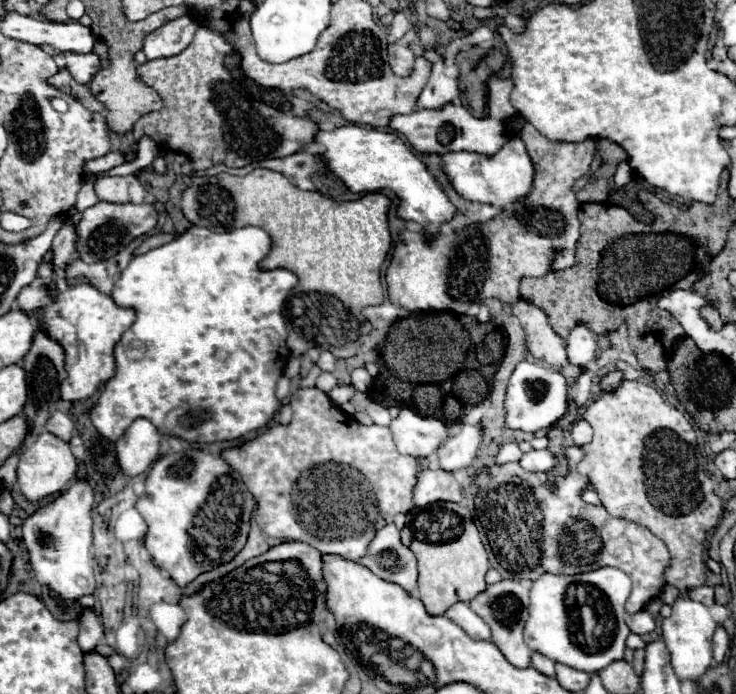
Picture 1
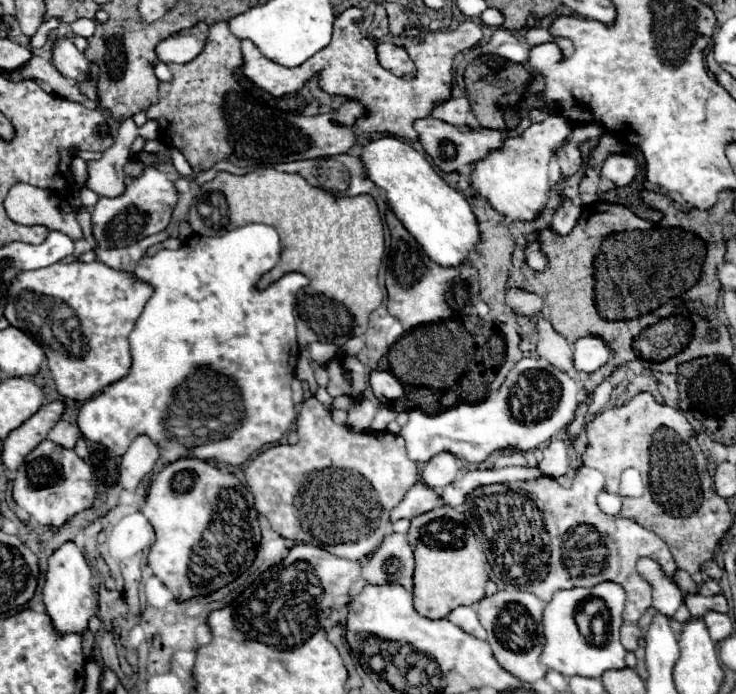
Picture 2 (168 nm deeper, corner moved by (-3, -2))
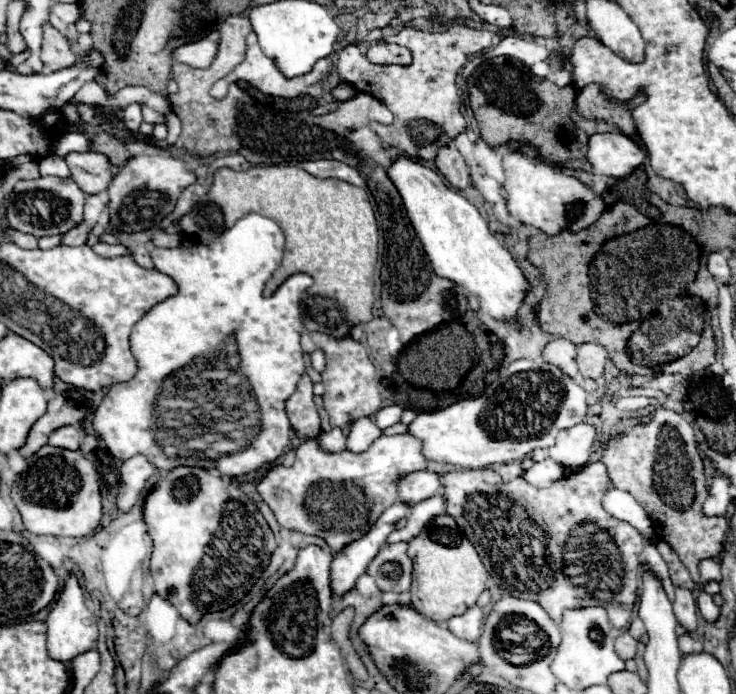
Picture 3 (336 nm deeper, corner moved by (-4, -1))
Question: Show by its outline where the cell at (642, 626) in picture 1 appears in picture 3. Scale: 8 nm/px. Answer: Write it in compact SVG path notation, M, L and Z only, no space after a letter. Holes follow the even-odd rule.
M624 632L622 636L618 636L616 642L614 642L614 650L616 650L616 654L618 654L622 660L634 658L636 646L638 646L638 642L636 642L628 632Z

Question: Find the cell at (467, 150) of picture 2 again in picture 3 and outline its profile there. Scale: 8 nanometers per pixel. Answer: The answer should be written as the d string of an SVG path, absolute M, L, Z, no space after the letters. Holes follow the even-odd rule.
M454 146L440 148L438 158L436 158L436 168L456 190L466 190L470 186L468 166Z

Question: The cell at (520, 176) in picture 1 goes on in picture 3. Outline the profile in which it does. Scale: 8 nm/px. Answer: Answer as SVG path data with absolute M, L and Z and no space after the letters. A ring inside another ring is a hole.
M508 152L504 156L504 190L508 192L508 212L522 224L530 224L546 234L560 234L562 230L584 230L594 224L606 210L600 194L590 190L574 176L558 172L554 166L526 156L522 152Z

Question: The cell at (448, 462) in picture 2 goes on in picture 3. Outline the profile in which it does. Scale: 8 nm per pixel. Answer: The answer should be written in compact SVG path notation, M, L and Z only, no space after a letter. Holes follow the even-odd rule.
M430 470L414 472L398 480L398 498L408 506L414 506L426 498L432 498L440 494L440 490L442 490L440 476Z

